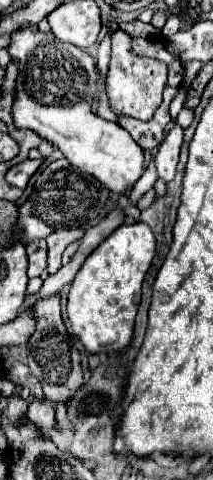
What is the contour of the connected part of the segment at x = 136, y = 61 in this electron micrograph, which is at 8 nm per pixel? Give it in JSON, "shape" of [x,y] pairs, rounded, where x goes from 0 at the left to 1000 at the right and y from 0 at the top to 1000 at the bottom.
{"shape":[[[568,60],[521,75],[516,140],[498,152],[498,198],[516,210],[516,227],[545,240],[601,240],[657,252],[704,252],[723,227],[742,227],[742,210],[761,210],[761,185],[779,177],[779,131],[695,127],[685,119],[648,119],[610,98],[620,77]]]}

